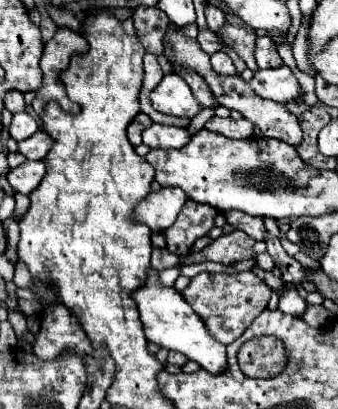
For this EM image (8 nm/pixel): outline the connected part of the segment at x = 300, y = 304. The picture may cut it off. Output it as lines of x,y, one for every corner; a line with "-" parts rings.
287,284
285,295
279,299
278,309
285,314
299,316
304,313
306,306
305,299
299,296
294,285

